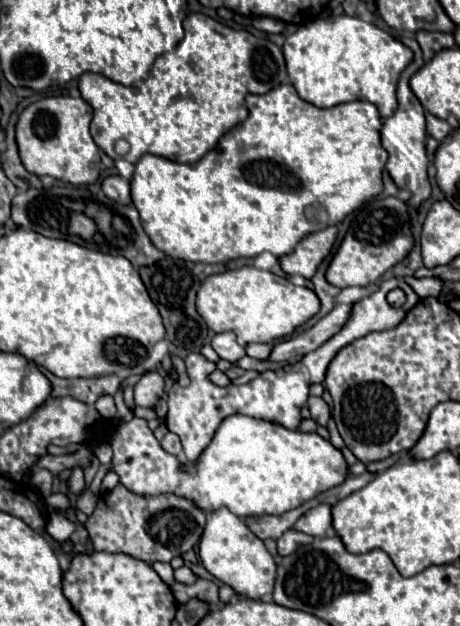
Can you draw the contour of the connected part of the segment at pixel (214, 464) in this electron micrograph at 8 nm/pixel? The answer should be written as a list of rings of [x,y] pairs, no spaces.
[[[238,413],[218,425],[210,445],[194,461],[182,463],[176,455],[164,451],[148,429],[147,421],[138,417],[114,431],[110,447],[110,471],[120,477],[120,483],[128,491],[144,497],[174,493],[206,513],[222,505],[240,519],[286,513],[340,485],[348,477],[348,465],[342,453],[318,433],[288,431],[276,423]]]

